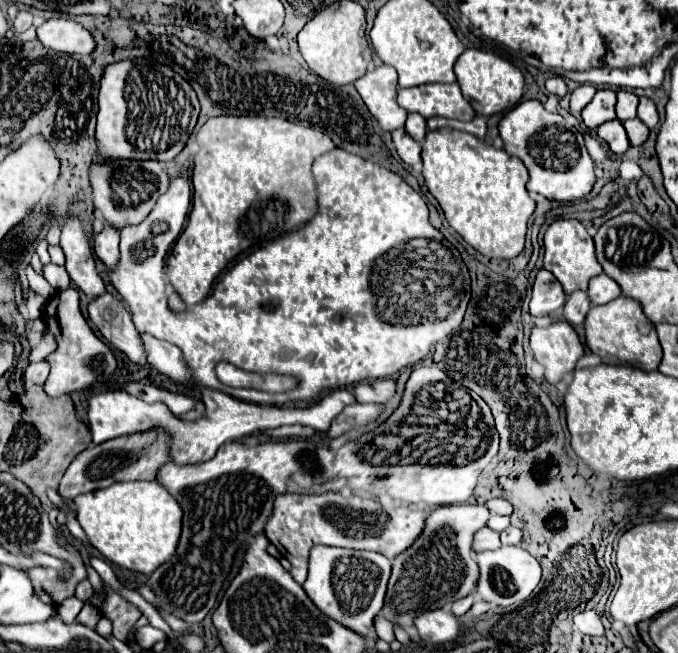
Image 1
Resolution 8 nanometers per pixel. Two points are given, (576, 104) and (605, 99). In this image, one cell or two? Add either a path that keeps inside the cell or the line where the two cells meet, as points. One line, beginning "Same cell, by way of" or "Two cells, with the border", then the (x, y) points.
Two cells, with the border (581, 114), (581, 111), (584, 109), (584, 106), (586, 106), (586, 104), (589, 104), (592, 101), (592, 98), (596, 95), (598, 88)

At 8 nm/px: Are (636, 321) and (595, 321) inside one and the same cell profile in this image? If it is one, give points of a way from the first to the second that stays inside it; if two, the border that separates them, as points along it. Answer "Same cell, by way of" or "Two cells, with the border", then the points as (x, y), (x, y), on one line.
Same cell, by way of (618, 329), (596, 324)

